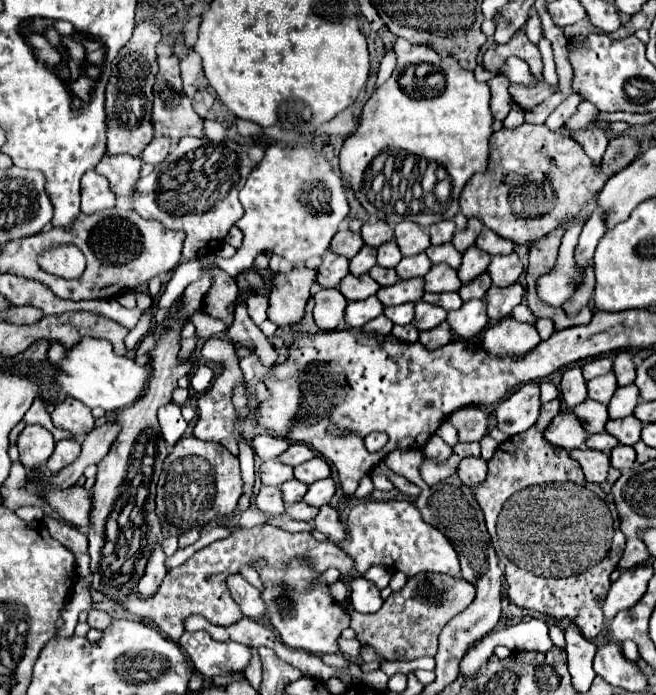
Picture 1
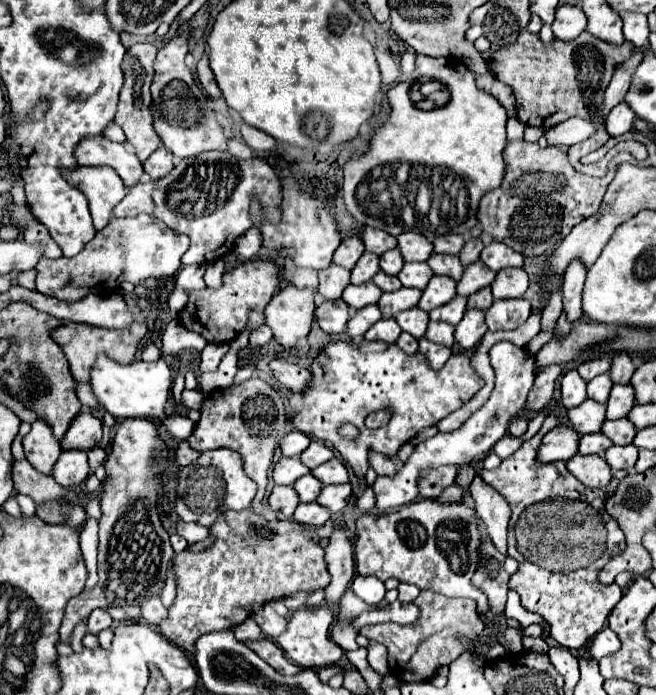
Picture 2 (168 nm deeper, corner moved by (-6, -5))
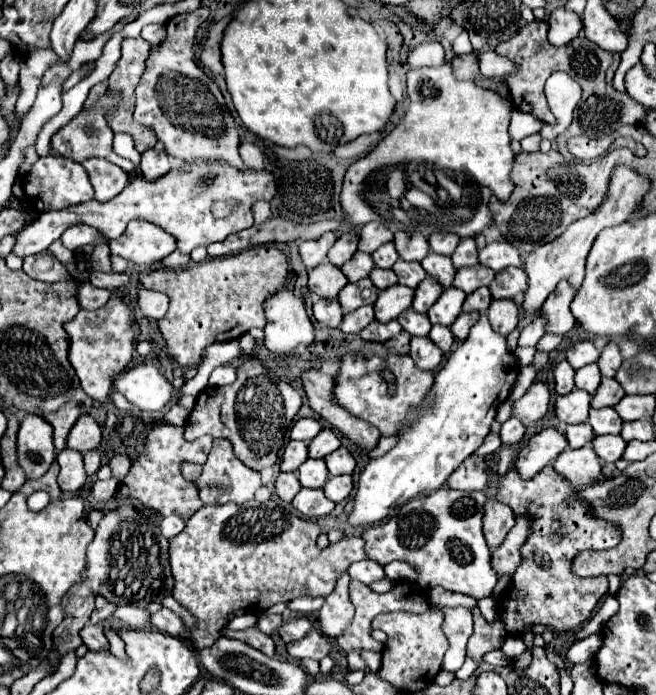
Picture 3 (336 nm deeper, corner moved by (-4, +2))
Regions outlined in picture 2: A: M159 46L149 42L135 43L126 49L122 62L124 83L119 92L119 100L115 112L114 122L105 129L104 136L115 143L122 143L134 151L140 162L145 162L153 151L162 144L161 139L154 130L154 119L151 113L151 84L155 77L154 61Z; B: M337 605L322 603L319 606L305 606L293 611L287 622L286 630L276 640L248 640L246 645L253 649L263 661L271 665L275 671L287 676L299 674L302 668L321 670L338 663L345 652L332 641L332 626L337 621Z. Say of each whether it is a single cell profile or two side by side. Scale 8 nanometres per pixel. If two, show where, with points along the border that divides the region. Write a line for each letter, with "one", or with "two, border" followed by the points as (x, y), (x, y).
A: two, border (114, 121), (122, 131), (127, 145)
B: two, border (276, 640), (275, 642), (282, 651), (301, 668)

